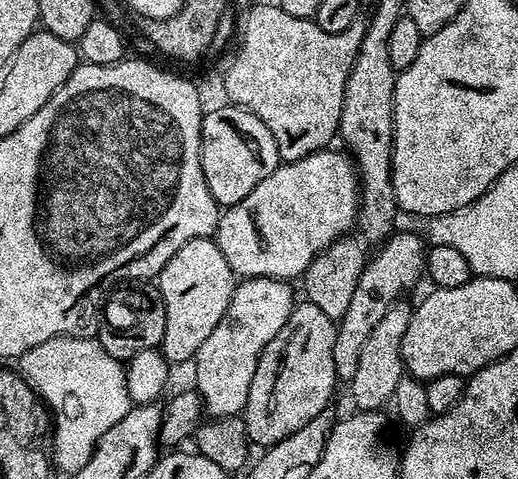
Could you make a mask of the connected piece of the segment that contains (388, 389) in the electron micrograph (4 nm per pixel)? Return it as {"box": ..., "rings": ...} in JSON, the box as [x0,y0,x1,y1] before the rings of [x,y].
{"box":[349,298,412,412],"rings":[[[399,298],[390,305],[389,310],[385,311],[385,316],[377,323],[373,331],[369,333],[369,338],[362,344],[361,354],[358,355],[357,370],[354,379],[349,382],[349,389],[353,395],[355,407],[360,412],[374,412],[384,408],[390,402],[390,397],[397,387],[397,383],[405,375],[403,368],[403,356],[401,355],[401,342],[405,337],[405,330],[409,327],[411,318],[412,304],[406,302],[406,298]]]}

